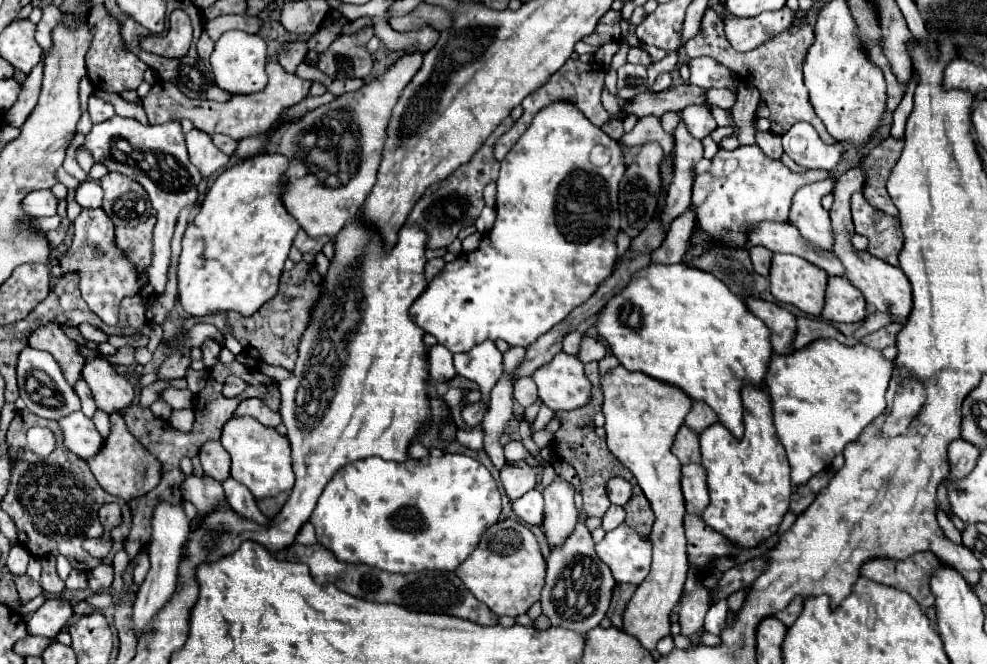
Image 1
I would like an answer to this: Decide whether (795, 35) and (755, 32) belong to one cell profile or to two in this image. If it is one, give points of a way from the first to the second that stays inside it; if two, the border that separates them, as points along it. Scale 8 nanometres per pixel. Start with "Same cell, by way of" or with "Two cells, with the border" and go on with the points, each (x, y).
Two cells, with the border (733, 48), (738, 52), (754, 50), (754, 48), (765, 44), (768, 40), (777, 36), (786, 28), (793, 26), (793, 23), (796, 22)

